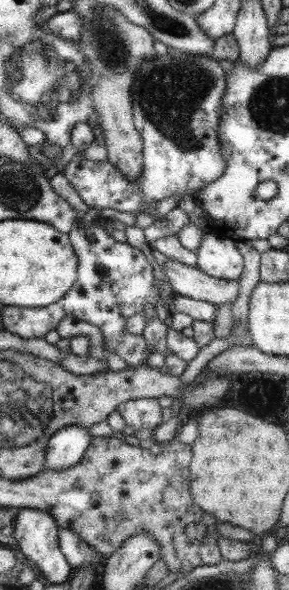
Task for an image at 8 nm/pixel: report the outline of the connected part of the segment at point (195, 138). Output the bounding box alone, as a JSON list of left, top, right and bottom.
[61,50,226,213]

